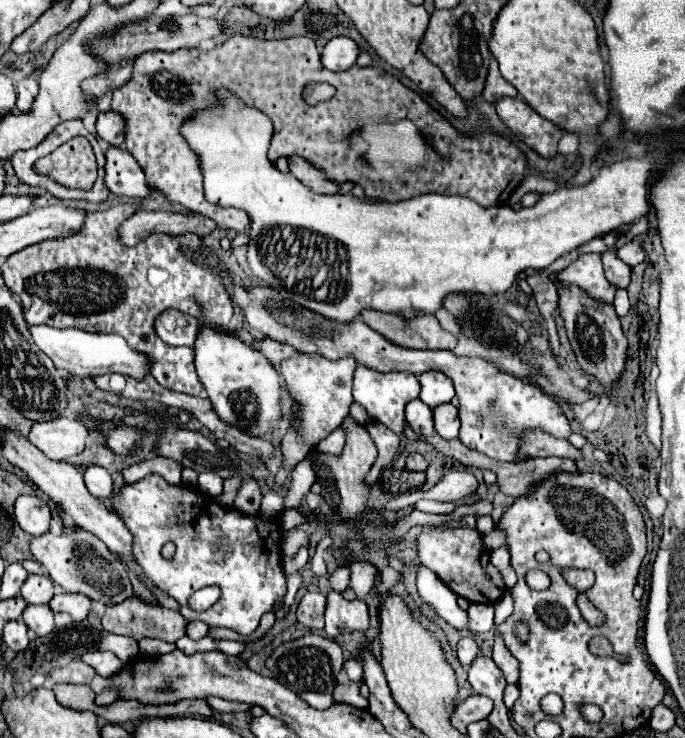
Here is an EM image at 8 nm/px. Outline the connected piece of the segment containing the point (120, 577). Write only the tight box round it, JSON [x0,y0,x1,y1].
[29,527,133,603]

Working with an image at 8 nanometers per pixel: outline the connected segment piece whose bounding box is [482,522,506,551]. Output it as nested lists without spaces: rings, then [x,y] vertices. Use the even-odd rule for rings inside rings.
[[[498,522],[495,523],[495,529],[491,533],[482,536],[482,540],[491,551],[504,546],[506,543],[505,534],[499,530]]]

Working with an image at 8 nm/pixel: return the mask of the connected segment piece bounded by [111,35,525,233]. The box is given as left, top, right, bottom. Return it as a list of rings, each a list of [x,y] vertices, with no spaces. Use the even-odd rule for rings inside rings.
[[[235,35],[211,51],[179,49],[177,55],[165,51],[141,53],[133,61],[131,79],[113,91],[111,109],[121,113],[127,121],[125,149],[141,165],[149,187],[161,191],[169,201],[183,205],[187,211],[213,219],[219,229],[243,233],[249,225],[249,219],[243,211],[209,205],[203,193],[197,157],[179,133],[181,123],[191,115],[193,109],[207,107],[215,101],[213,91],[217,87],[233,91],[249,107],[263,111],[273,121],[273,155],[277,155],[277,159],[299,155],[313,167],[321,167],[321,171],[325,171],[325,175],[337,185],[347,181],[357,185],[357,171],[349,167],[349,159],[357,159],[357,155],[353,155],[347,145],[349,133],[361,127],[365,119],[411,119],[419,131],[427,135],[427,141],[433,143],[437,151],[441,151],[445,159],[445,171],[441,175],[419,175],[413,171],[373,171],[369,167],[369,175],[377,175],[381,179],[381,187],[377,187],[381,189],[381,201],[389,201],[391,197],[393,203],[393,179],[417,175],[417,179],[409,179],[409,195],[413,195],[413,191],[417,195],[443,191],[449,195],[473,199],[481,207],[495,207],[509,199],[525,175],[525,155],[505,137],[487,127],[475,129],[483,137],[465,137],[423,97],[405,87],[395,75],[379,67],[353,65],[345,73],[333,73],[329,69],[325,71],[321,65],[319,49],[309,37],[261,41]],[[311,81],[331,83],[337,93],[329,101],[309,107],[303,101],[301,91]]]

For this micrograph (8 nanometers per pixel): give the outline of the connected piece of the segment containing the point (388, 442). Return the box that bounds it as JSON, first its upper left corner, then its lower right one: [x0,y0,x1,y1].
[365,423,403,485]

